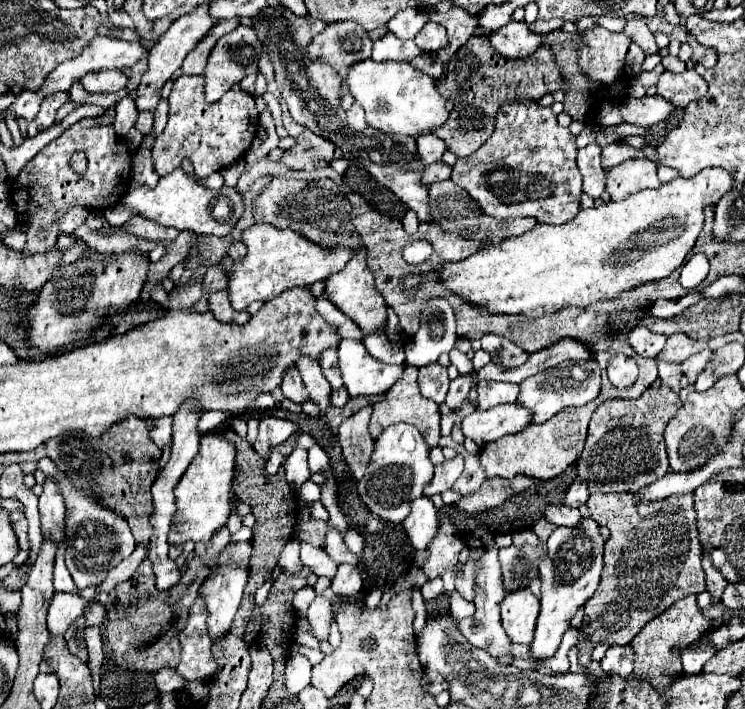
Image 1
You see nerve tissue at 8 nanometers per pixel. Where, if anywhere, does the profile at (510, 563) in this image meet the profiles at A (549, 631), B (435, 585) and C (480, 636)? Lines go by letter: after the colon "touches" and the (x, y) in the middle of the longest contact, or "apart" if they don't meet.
A: touches (539, 558)
B: apart
C: touches (500, 566)

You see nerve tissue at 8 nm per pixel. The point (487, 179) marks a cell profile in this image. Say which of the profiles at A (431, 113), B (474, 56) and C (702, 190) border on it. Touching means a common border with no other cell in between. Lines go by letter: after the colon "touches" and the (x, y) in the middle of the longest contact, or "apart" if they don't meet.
A: apart
B: touches (494, 124)
C: touches (560, 223)

